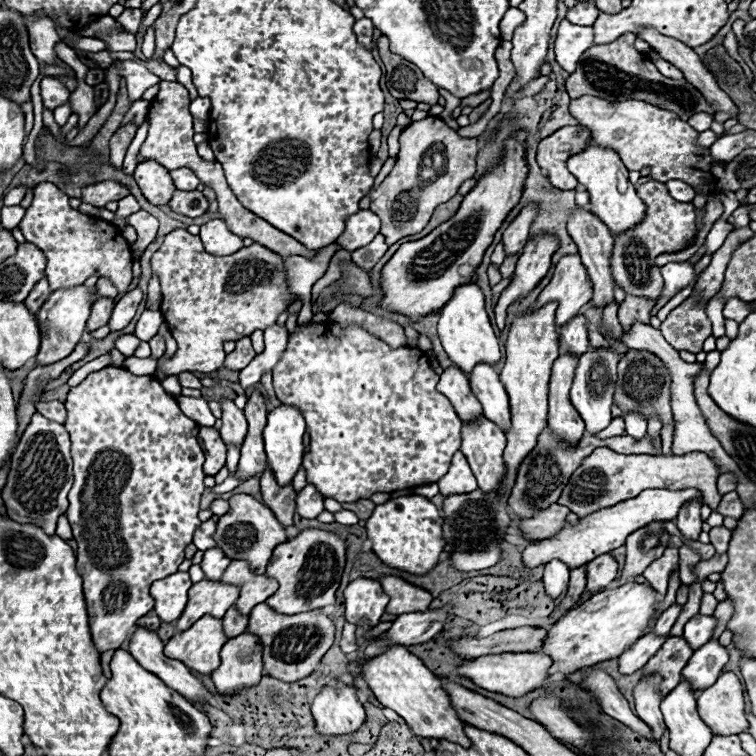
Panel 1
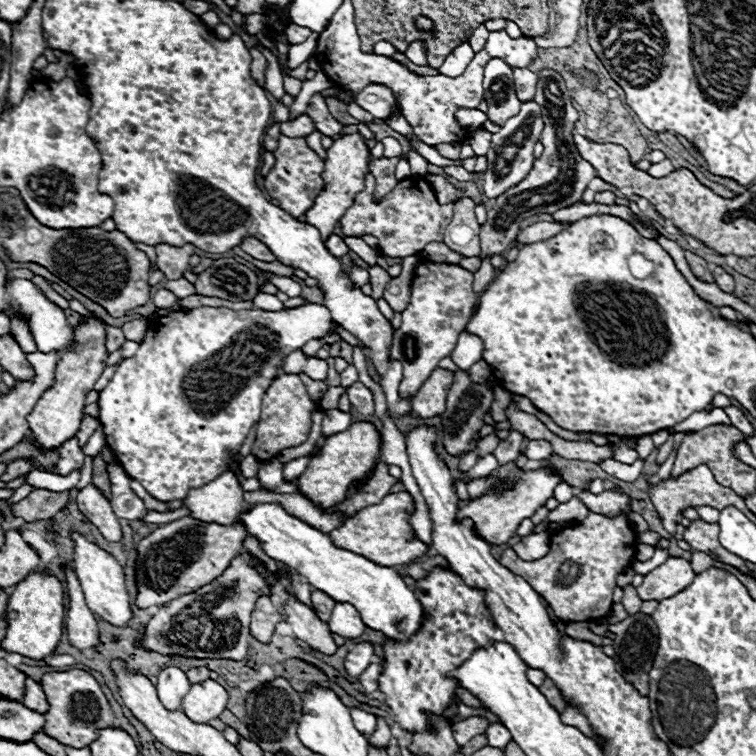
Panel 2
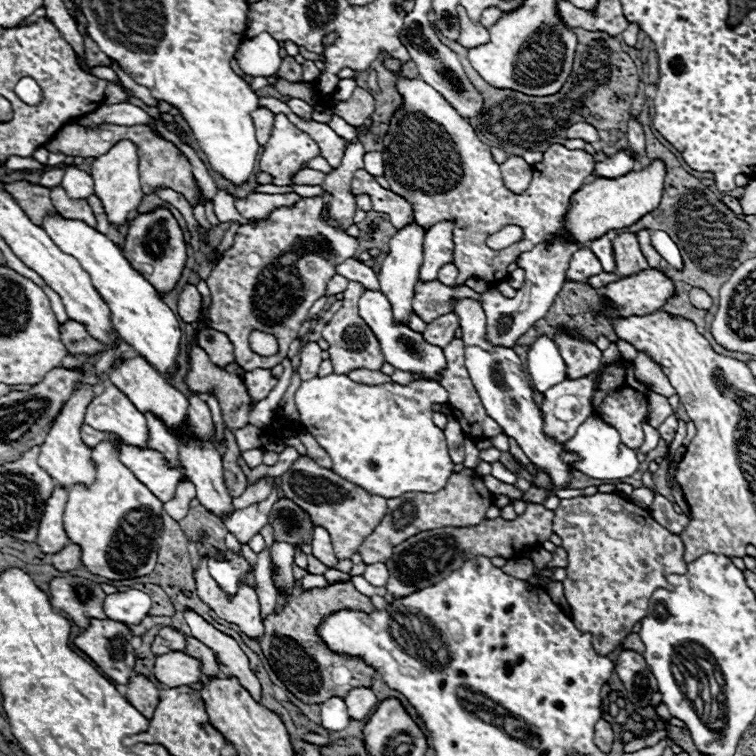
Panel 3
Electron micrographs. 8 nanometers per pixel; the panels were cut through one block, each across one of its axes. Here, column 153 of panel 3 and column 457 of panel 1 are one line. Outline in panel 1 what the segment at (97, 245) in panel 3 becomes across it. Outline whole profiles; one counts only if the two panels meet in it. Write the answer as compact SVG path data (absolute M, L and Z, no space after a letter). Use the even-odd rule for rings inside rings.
M474 282L456 286L450 300L440 308L438 336L440 336L444 350L448 352L450 360L456 366L460 366L460 370L464 370L466 374L470 374L470 366L476 366L476 362L496 364L500 360L498 338L496 338L490 318L484 310L484 294L478 288L478 284L474 284Z

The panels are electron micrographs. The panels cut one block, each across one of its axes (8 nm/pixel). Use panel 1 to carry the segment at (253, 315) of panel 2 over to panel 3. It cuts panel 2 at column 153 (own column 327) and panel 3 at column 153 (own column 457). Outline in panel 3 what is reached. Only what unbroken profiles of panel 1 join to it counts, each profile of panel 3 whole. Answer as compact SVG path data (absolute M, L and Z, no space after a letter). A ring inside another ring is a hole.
M144 412L146 414L146 422L148 422L148 450L160 452L168 466L182 466L180 462L180 440L178 440L178 432L170 430L162 420L158 420L158 416Z

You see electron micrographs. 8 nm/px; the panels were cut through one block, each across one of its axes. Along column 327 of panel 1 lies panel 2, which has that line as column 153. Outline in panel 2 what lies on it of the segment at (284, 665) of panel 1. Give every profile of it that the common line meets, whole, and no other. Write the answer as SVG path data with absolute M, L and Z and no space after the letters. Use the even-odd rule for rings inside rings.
M238 554L234 562L230 562L226 574L218 576L214 582L202 586L200 590L186 594L182 598L176 598L164 606L148 620L144 638L140 640L140 648L148 652L160 652L164 656L186 656L186 658L224 658L224 660L244 660L248 652L248 638L250 638L250 614L254 610L254 602L258 596L268 594L270 590L264 582L264 578L250 566L248 554Z

